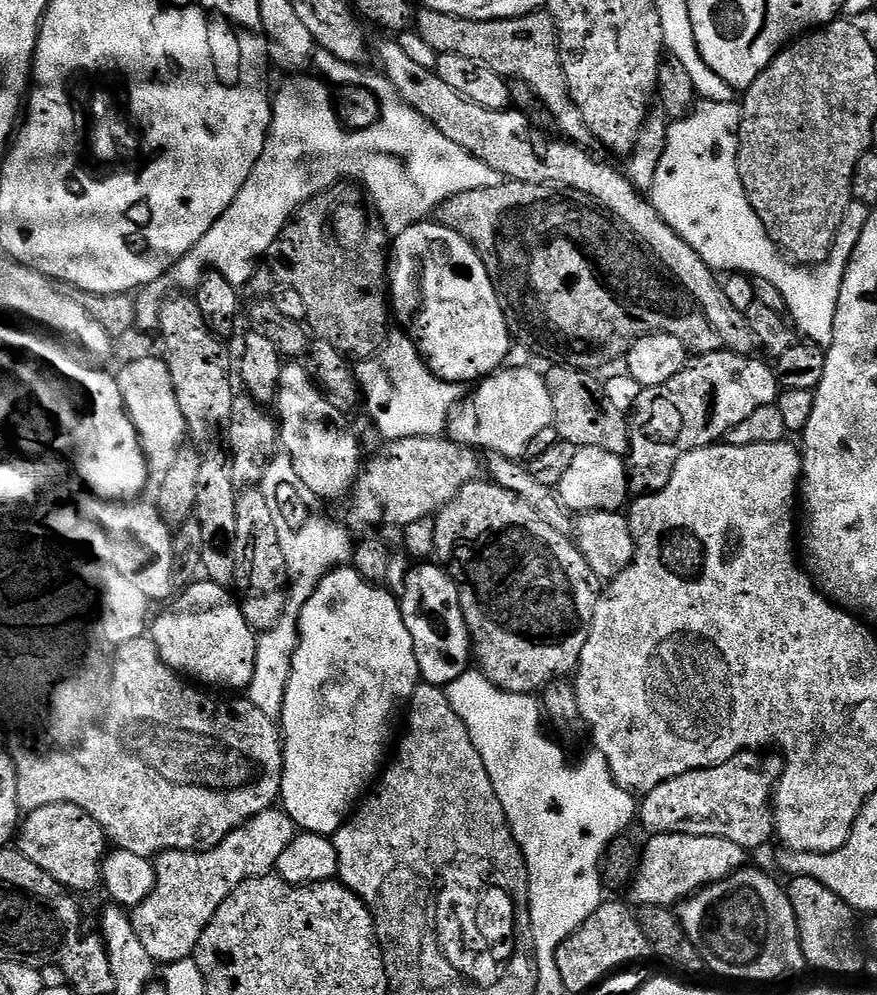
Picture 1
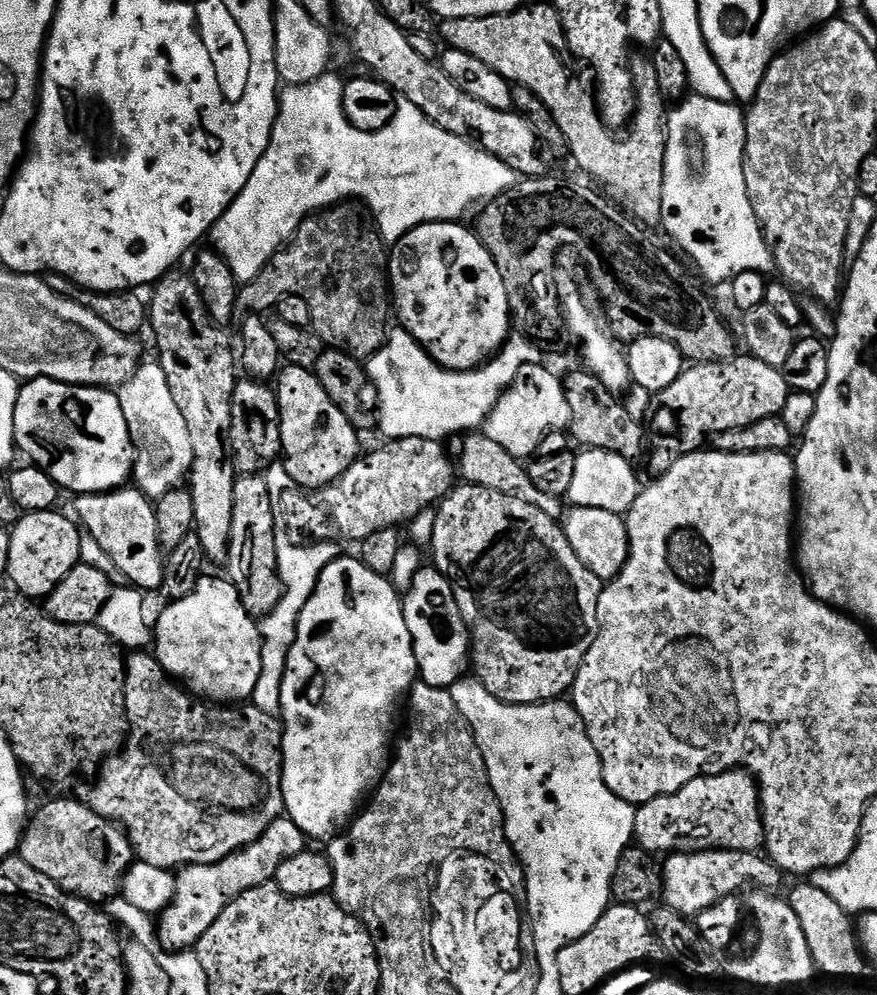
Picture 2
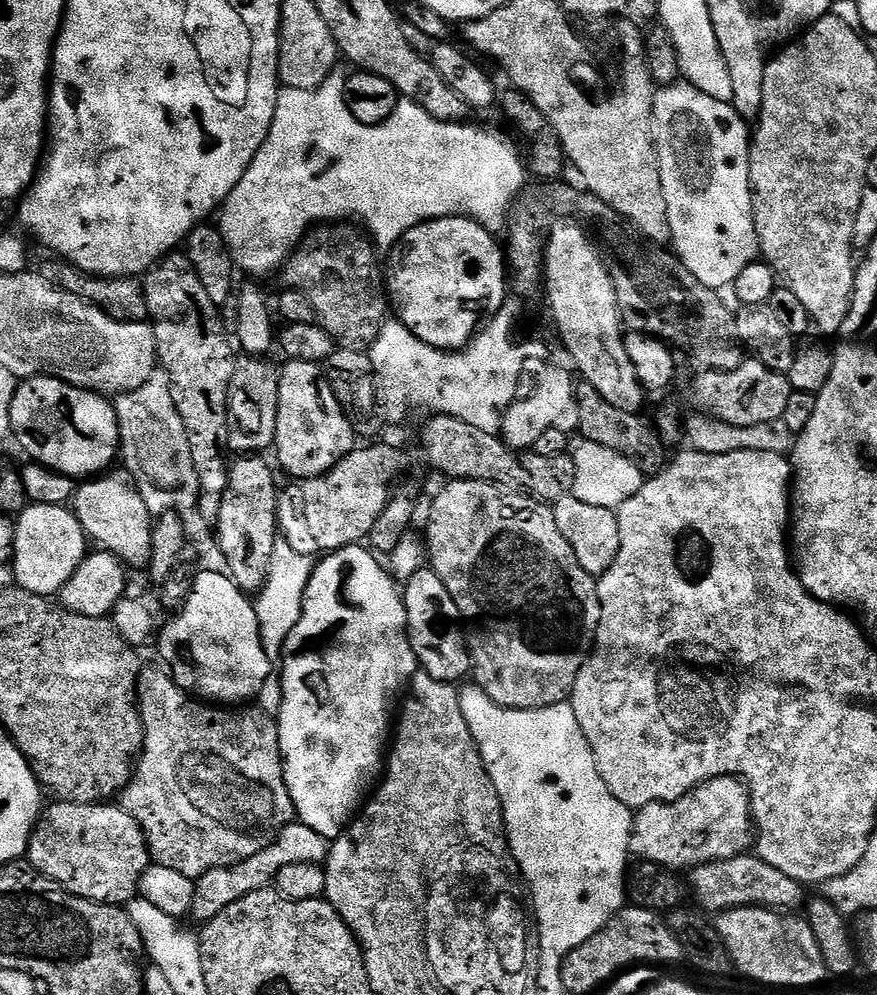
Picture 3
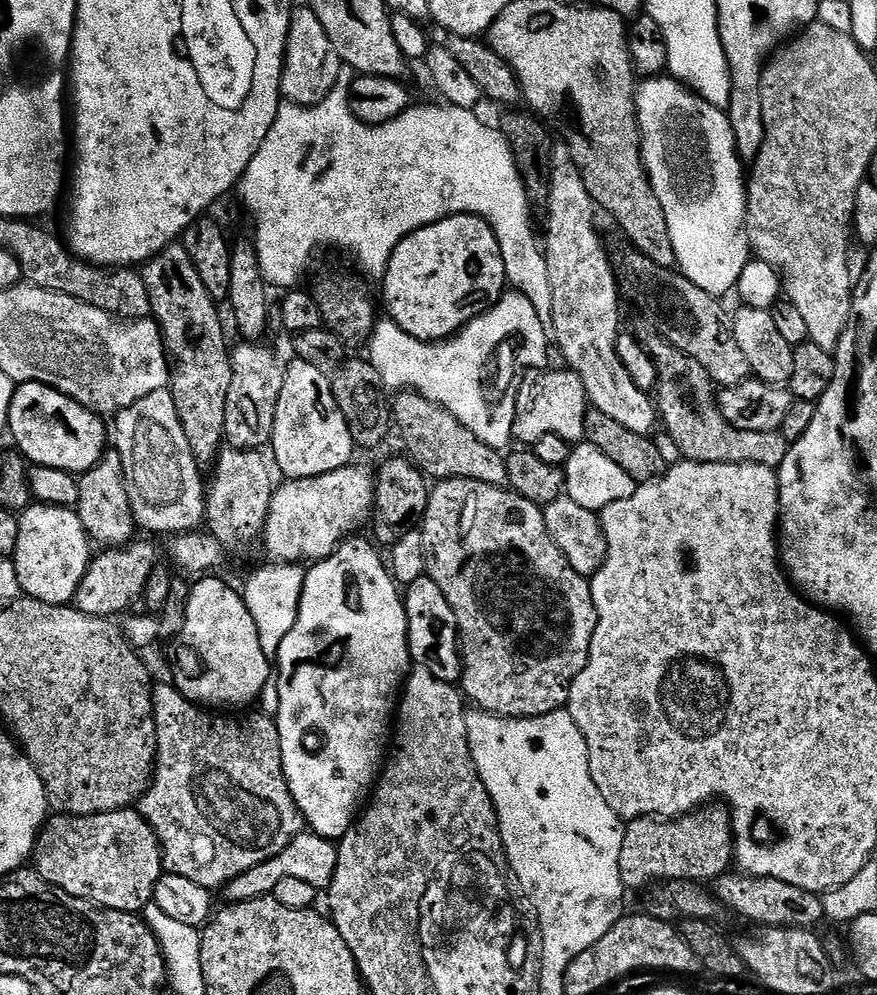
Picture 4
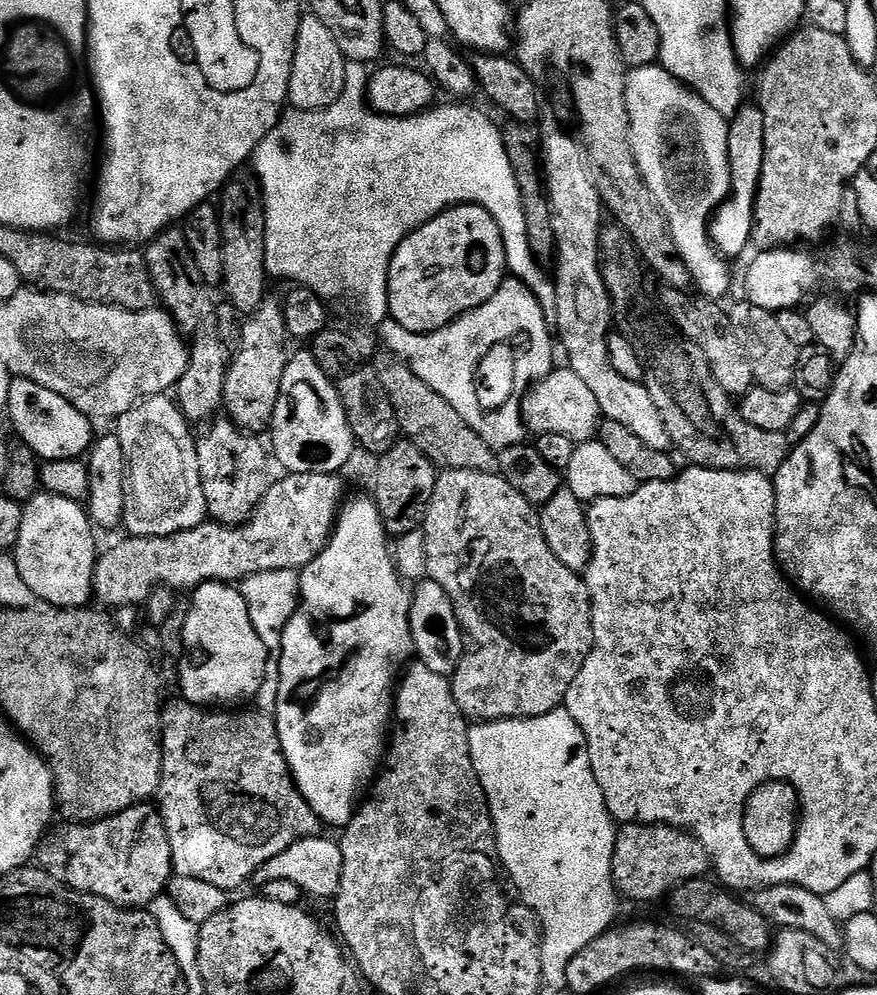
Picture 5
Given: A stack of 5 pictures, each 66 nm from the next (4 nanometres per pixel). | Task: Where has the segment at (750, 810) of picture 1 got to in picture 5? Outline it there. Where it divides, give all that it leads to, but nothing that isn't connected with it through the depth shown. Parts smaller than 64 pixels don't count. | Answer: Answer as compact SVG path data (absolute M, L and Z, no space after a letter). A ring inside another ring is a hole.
M633 822L617 831L612 847L612 882L621 897L644 900L647 896L667 893L677 884L694 880L709 871L710 861L696 837L659 822Z

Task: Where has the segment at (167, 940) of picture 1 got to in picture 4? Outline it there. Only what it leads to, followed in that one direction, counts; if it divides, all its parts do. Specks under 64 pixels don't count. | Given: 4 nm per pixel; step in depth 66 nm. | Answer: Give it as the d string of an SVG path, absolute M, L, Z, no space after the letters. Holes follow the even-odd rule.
M313 832L298 833L291 837L289 848L277 854L273 860L265 859L255 867L243 871L238 880L232 880L225 890L225 901L239 902L255 900L258 896L267 896L272 891L272 885L282 878L298 878L317 890L327 889L332 874L336 869L337 845Z

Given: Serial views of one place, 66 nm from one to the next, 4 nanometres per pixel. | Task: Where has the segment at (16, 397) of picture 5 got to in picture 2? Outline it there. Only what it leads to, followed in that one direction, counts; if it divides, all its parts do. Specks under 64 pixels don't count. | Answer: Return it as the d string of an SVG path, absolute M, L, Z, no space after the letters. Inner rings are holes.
M29 380L23 385L18 394L18 406L14 410L14 434L16 435L16 446L21 453L29 456L31 463L41 468L55 484L61 489L72 491L72 494L83 494L85 492L112 492L116 488L123 488L129 483L132 476L132 439L126 422L126 414L122 414L119 395L115 391L106 388L89 388L82 384L63 384L57 380Z

